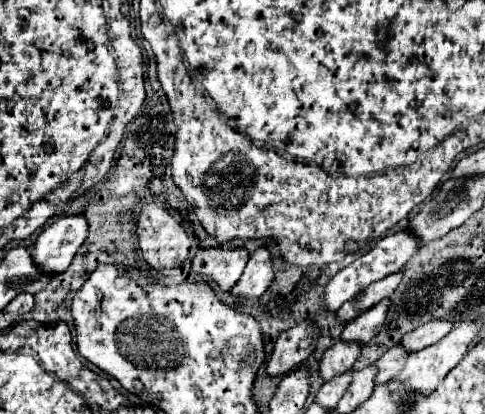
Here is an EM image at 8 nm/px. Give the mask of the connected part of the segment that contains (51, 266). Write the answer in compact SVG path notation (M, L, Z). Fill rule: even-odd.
M84 216L56 218L36 238L32 246L32 260L42 274L56 276L70 266L76 250L84 244L86 236L88 222Z

